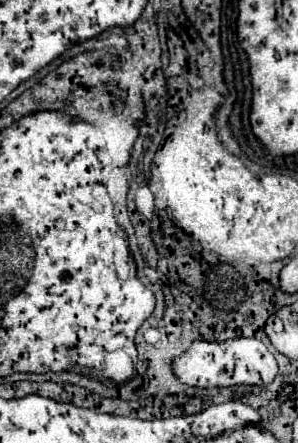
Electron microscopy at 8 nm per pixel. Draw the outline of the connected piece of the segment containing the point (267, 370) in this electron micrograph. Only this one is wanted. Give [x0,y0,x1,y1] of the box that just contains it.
[173,338,277,386]

